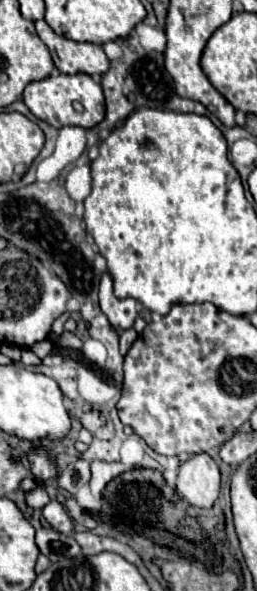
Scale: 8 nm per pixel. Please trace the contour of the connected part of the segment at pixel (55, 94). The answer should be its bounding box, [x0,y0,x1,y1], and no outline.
[23,71,105,129]

